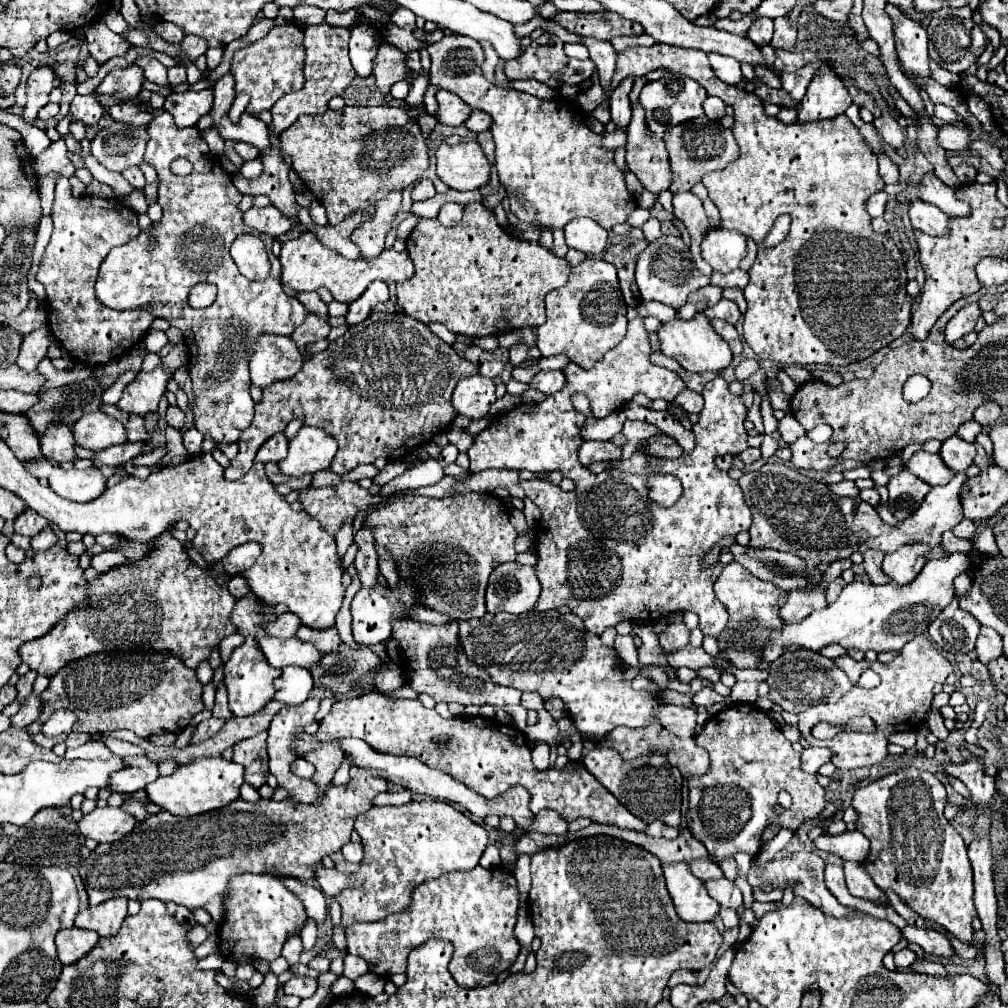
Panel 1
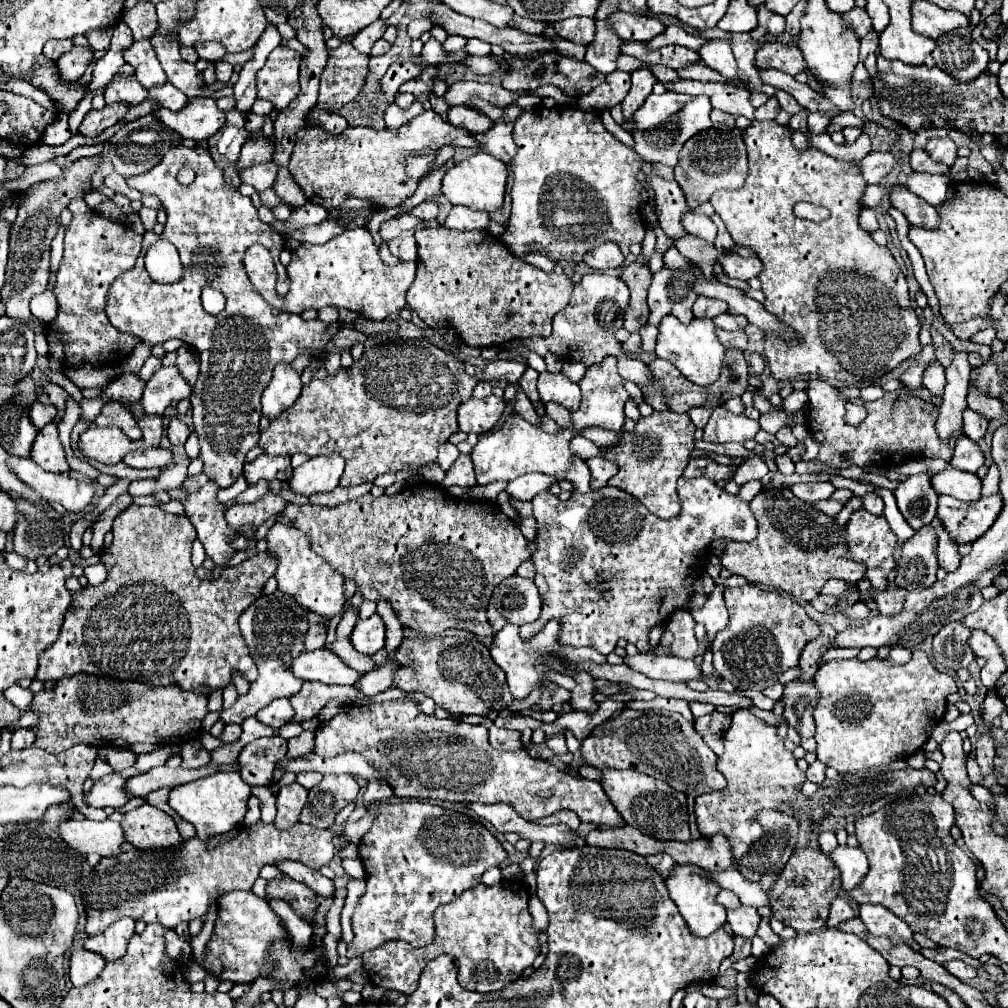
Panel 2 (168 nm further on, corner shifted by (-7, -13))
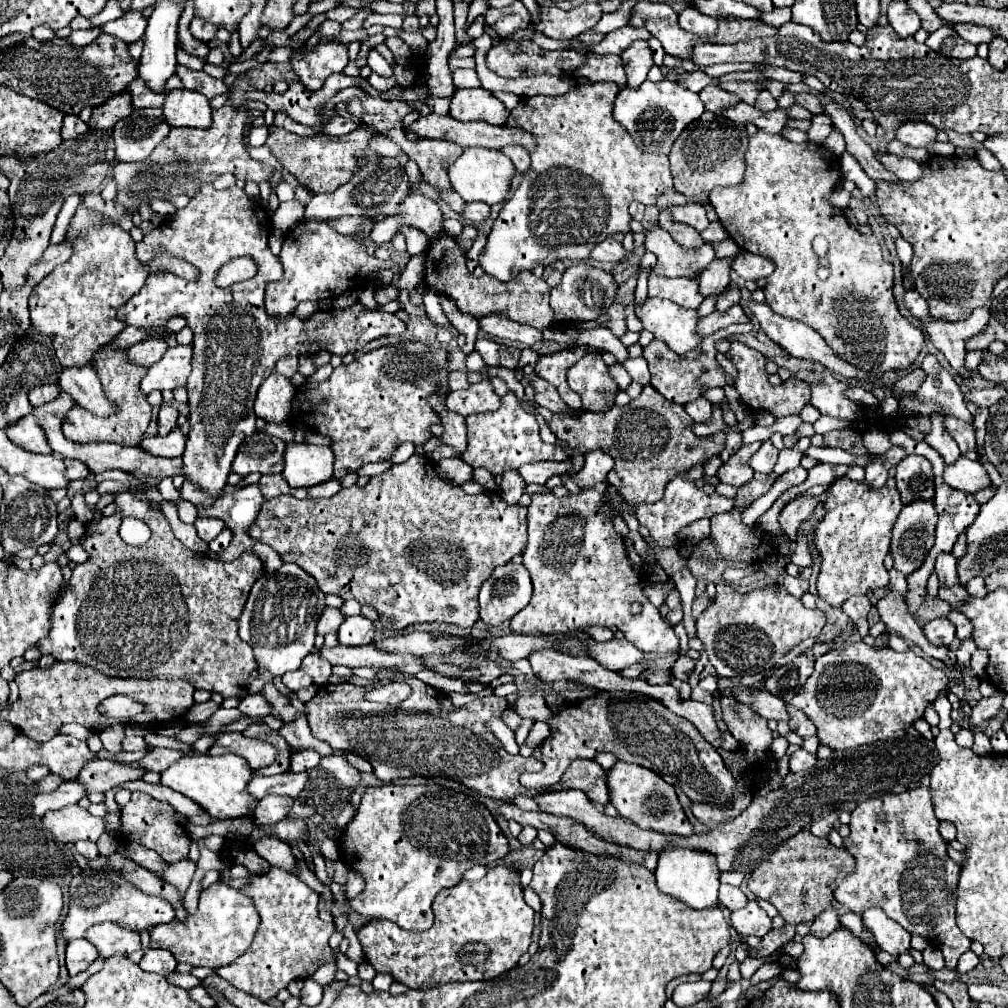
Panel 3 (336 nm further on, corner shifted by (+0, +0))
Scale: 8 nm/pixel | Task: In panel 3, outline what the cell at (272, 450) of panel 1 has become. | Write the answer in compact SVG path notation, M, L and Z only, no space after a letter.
M256 431L242 441L232 463L232 471L244 477L250 473L282 473L284 449L286 443L282 439Z

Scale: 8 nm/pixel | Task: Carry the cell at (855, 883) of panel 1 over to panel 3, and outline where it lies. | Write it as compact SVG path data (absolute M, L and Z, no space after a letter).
M870 907L862 911L864 927L874 935L876 945L892 955L902 955L910 947L910 933L900 925L894 923L886 913L878 907Z

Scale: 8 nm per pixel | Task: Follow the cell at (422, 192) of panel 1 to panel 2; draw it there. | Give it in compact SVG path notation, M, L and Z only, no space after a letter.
M423 202L423 204L415 206L415 208L411 208L409 214L423 220L423 222L435 222L437 216L439 216L439 208L437 208L435 202Z

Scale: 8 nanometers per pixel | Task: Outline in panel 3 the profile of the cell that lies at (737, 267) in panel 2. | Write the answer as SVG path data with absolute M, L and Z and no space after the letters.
M740 251L740 255L734 257L732 261L732 269L742 277L742 279L760 279L760 277L768 277L774 271L774 263L770 263L766 257L762 255L754 255L750 251Z

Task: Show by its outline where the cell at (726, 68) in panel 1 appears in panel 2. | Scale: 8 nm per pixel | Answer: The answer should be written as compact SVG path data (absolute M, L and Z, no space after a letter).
M707 40L701 48L699 48L699 56L703 58L703 62L717 70L721 76L735 80L737 78L737 64L731 52L731 46L727 40Z

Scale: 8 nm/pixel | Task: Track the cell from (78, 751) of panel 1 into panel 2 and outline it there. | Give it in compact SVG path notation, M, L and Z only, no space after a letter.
M103 748L99 750L99 754L113 766L113 770L125 770L125 768L131 768L137 760L137 754L133 750L121 750L121 752L115 752L113 748Z

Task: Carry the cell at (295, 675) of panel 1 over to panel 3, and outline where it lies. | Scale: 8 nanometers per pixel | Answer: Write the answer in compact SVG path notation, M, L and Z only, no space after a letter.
M258 693L258 695L248 695L246 699L240 701L238 709L240 709L244 715L248 715L248 717L266 717L266 715L270 715L270 711L272 711L268 699L266 699L262 693Z

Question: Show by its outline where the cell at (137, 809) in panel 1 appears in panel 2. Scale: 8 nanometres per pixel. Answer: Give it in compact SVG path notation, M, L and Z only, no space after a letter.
M143 804L127 812L121 826L125 840L139 850L177 848L183 840L173 818L151 804Z

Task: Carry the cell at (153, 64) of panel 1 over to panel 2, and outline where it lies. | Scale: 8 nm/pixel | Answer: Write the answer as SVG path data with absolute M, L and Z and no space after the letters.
M137 40L133 42L127 50L123 50L123 60L135 68L137 80L145 86L151 88L155 84L165 84L165 72L153 52L153 46L149 40Z

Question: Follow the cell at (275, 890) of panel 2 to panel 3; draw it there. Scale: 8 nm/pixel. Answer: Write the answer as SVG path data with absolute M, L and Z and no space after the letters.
M272 867L270 871L256 875L246 887L242 887L242 891L254 899L262 923L254 935L252 947L232 965L220 967L216 971L236 989L266 1001L276 997L276 993L290 981L308 979L320 965L334 959L336 953L330 949L328 939L336 927L334 923L324 923L318 917L316 905L320 895L312 891L298 875Z

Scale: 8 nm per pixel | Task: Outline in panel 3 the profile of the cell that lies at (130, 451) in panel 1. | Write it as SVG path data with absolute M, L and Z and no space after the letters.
M174 429L172 433L168 433L166 437L146 437L140 441L140 447L152 455L160 455L160 457L182 457L184 451L184 443L186 437L180 433L180 429Z

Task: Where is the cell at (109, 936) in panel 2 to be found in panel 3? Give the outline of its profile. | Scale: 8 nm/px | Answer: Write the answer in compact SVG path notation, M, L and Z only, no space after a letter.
M98 923L86 931L86 939L98 949L100 957L114 953L132 953L140 949L140 935L118 923Z

